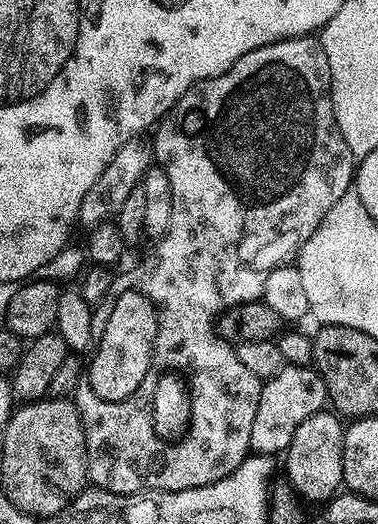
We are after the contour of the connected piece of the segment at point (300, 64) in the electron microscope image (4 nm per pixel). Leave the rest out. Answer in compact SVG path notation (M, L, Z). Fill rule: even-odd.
M316 35L293 36L290 40L280 40L274 44L268 44L262 48L251 50L243 54L223 74L215 78L207 78L195 86L191 86L173 104L166 116L162 116L152 133L151 149L153 159L167 174L171 182L171 226L167 226L167 234L163 234L156 241L153 256L149 256L138 268L125 272L116 277L115 288L118 293L129 289L136 289L143 293L157 308L158 334L156 350L167 350L171 344L181 344L181 356L173 356L173 370L190 376L194 380L191 384L191 427L180 438L167 443L166 437L149 436L149 422L153 419L152 411L142 411L142 404L122 404L121 401L101 400L88 386L78 387L75 393L77 412L81 416L81 425L85 428L85 467L87 480L90 485L105 488L108 492L134 496L135 493L148 489L151 492L178 492L179 490L191 490L199 486L207 486L211 482L219 482L219 478L227 478L231 470L235 470L243 463L251 449L251 426L255 422L255 410L259 410L259 398L261 397L262 380L243 362L239 362L237 349L230 341L225 340L219 331L215 321L227 308L233 308L237 304L252 304L261 300L263 286L267 282L267 274L271 270L282 267L288 258L296 257L306 236L315 234L315 230L323 222L327 210L343 198L343 194L350 191L355 180L355 159L348 149L347 142L339 130L337 120L333 117L333 97L329 87L329 63L327 54L323 50L320 39Z

